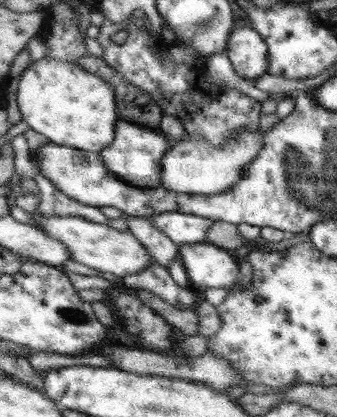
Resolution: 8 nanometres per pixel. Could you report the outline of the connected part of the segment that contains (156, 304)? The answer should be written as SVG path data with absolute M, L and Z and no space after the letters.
M140 287L130 289L138 294L140 300L146 306L162 315L168 324L179 328L186 336L197 336L198 316L195 311L190 309L182 310L170 305L166 301L162 301L158 295L154 295L152 291L146 291L146 289Z

